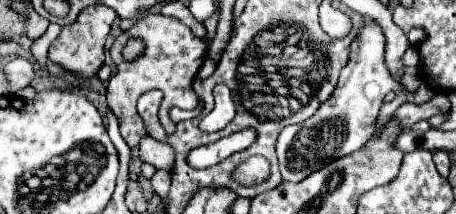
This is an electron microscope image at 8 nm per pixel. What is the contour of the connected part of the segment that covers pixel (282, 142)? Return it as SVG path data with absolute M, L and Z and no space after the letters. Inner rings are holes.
M365 17L363 27L349 45L349 61L341 69L339 83L331 97L303 123L287 125L277 139L277 157L283 181L303 181L307 175L323 169L323 165L339 159L347 153L359 151L373 135L375 117L383 103L383 97L393 91L403 93L403 85L391 79L391 73L385 65L385 33L381 25Z

